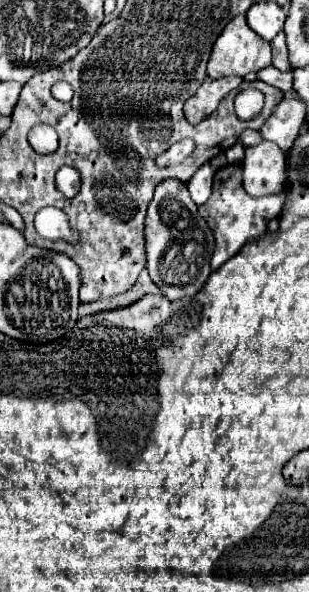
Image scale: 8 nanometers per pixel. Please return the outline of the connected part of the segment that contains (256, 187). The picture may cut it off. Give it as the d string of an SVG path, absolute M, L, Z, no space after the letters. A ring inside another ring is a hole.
M260 142L246 148L242 162L244 190L250 196L266 196L282 190L286 180L286 154L274 142Z

